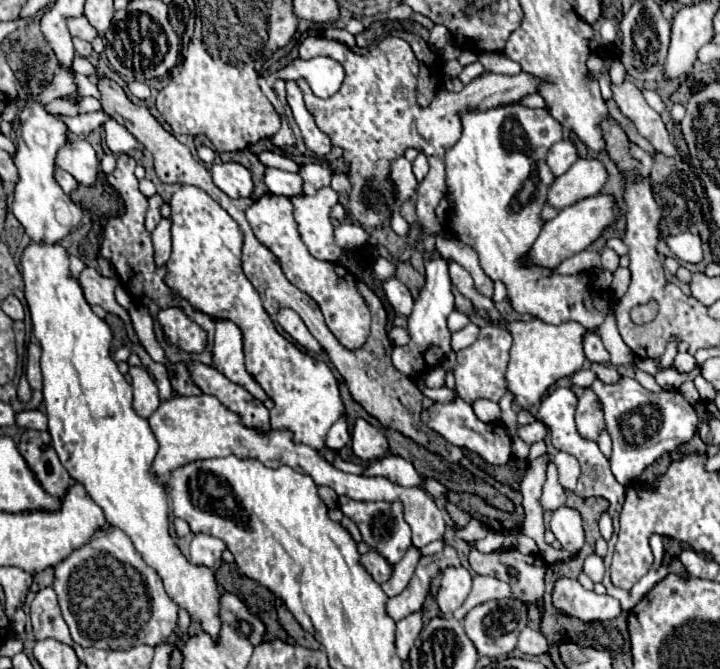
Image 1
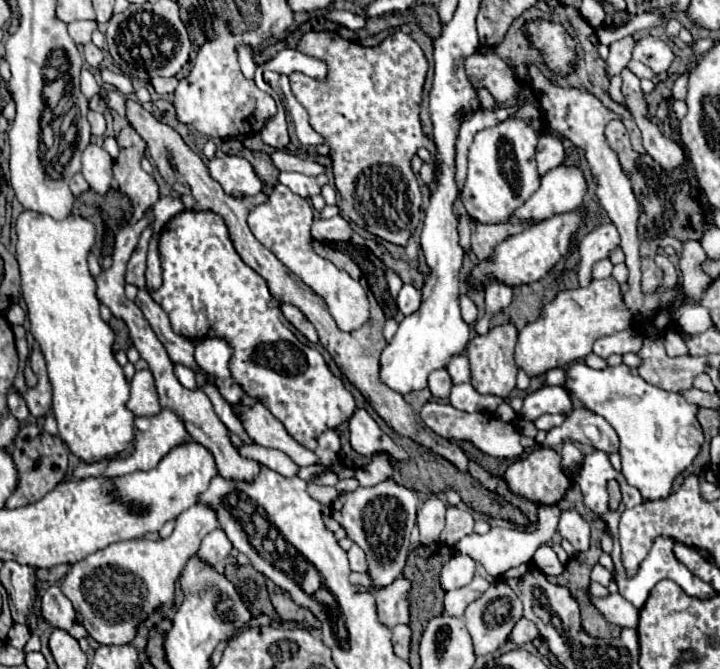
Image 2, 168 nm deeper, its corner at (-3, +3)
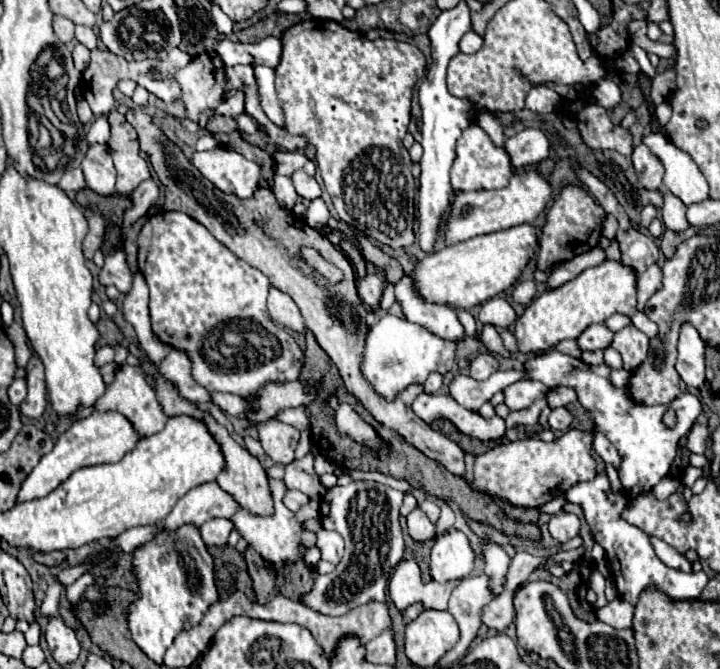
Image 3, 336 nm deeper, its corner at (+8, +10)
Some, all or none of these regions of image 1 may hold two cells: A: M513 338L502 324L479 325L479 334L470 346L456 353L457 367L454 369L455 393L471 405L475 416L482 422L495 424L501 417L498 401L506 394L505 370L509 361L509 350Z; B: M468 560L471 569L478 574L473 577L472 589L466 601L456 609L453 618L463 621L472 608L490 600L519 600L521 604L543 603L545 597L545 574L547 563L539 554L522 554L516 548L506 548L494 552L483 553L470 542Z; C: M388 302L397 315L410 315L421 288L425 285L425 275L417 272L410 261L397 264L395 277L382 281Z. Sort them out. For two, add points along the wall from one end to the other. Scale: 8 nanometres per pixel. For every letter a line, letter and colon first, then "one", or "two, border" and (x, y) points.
A: two, border (496, 403), (491, 399), (479, 397), (470, 404)
B: two, border (478, 575), (491, 575), (503, 580), (511, 588), (512, 595), (515, 598)
C: two, border (395, 276), (406, 288), (414, 299)

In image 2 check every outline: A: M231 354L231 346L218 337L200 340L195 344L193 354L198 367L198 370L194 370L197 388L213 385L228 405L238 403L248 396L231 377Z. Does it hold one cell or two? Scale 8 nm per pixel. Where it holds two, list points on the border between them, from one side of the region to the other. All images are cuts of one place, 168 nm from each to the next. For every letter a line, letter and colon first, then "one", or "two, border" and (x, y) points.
A: one

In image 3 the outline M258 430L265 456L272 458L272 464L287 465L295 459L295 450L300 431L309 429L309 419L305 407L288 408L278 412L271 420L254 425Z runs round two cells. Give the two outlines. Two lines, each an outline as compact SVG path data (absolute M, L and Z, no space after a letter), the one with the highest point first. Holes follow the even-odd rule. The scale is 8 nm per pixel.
M305 407L288 408L281 410L275 416L280 422L285 422L297 428L299 431L309 429L309 419Z
M276 417L266 422L258 422L254 425L258 430L258 438L261 442L265 456L272 458L272 464L287 465L295 459L295 450L300 438L300 431L285 422L280 422Z

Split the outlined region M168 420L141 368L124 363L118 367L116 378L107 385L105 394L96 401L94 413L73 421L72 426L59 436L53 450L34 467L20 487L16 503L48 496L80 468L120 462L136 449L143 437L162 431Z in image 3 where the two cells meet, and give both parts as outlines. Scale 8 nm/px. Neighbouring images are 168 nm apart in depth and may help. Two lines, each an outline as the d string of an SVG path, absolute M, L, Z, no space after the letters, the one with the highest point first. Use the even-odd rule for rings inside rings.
M126 363L118 367L116 378L110 385L107 385L106 392L99 398L99 401L96 401L95 411L119 412L132 422L136 431L142 437L153 436L153 434L162 431L169 420L169 417L166 417L166 414L161 410L156 393L148 385L141 368L139 366L129 366Z
M94 411L88 418L73 421L71 425L66 432L59 436L53 450L41 458L32 473L24 480L16 503L48 496L80 468L120 462L126 454L132 453L138 442L143 439L132 422L126 416L115 411Z

